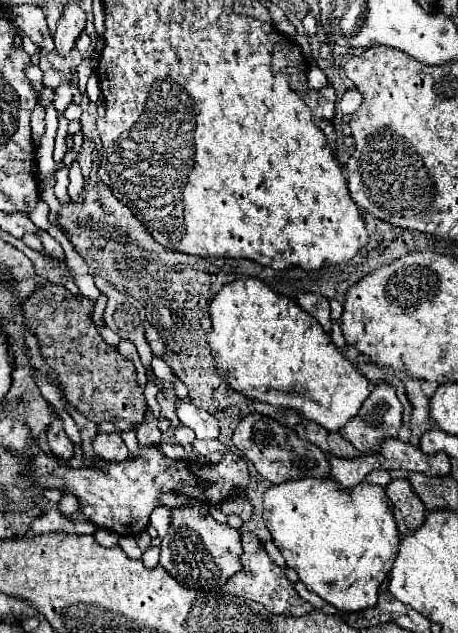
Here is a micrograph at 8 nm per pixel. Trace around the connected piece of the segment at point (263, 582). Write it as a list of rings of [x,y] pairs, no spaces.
[[[242,530],[240,536],[242,536],[242,546],[244,546],[244,552],[240,554],[242,570],[236,572],[232,578],[228,578],[228,582],[222,586],[222,590],[226,590],[228,594],[236,594],[236,596],[242,596],[242,598],[260,602],[260,604],[264,604],[272,614],[302,616],[302,614],[310,612],[312,606],[298,596],[298,592],[294,590],[294,584],[286,578],[284,570],[282,570],[278,564],[274,564],[274,560],[272,560],[270,554],[266,552],[262,540],[260,540],[254,532],[246,532],[246,530]]]

